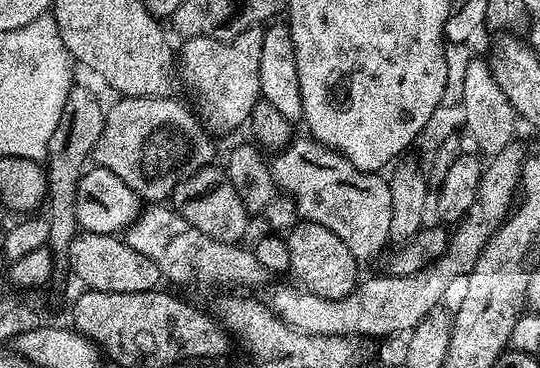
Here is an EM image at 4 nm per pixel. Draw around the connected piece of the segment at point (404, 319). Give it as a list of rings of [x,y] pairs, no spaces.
[[[512,142],[500,150],[482,172],[478,198],[468,215],[457,221],[455,232],[448,236],[446,253],[433,264],[427,264],[416,274],[407,276],[370,276],[361,281],[350,296],[329,300],[307,292],[301,286],[278,284],[270,292],[268,303],[288,326],[306,334],[317,336],[394,336],[397,332],[409,333],[432,309],[443,303],[446,291],[461,281],[472,270],[482,248],[490,241],[490,235],[510,215],[516,200],[518,180],[522,176],[524,151],[518,142]]]

